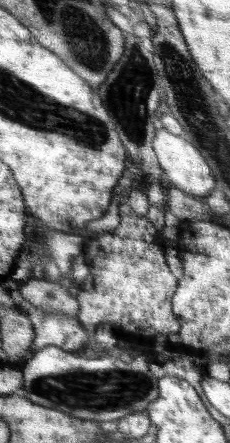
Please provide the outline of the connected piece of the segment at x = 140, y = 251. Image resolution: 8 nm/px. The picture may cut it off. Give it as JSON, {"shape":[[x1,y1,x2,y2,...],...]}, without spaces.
{"shape":[[126,200,119,206,120,224,112,232,103,233,101,232,96,238,89,238,85,240,84,247,82,250,82,256,85,258,86,265,89,269,89,276,79,286,80,292,75,296,79,302,79,311,77,320,82,324,82,327,87,331,88,334,93,335,102,325,109,326,111,328,120,328,126,333,138,334,141,337,153,337,155,334,174,334,181,330,180,320,173,314,173,298,177,293,177,278,173,274,170,274,166,260,164,260,164,246,162,246,162,236,158,238,158,229,153,223,148,222,146,217,138,215,131,206,128,206]]}

